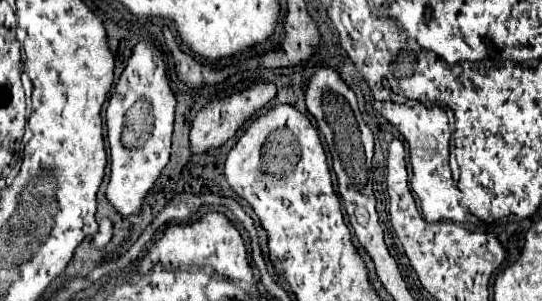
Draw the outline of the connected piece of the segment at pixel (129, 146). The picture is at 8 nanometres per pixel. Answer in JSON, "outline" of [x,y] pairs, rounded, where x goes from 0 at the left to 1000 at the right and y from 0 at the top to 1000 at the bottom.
{"outline":[[[260,133],[249,153],[245,186],[238,193],[238,206],[220,259],[220,279],[212,286],[212,306],[197,346],[194,392],[197,392],[197,458],[201,458],[201,492],[205,492],[205,585],[201,585],[194,651],[197,651],[201,678],[227,724],[238,724],[260,698],[260,678],[264,678],[271,638],[279,631],[279,618],[286,611],[286,598],[293,591],[293,578],[301,571],[301,558],[312,538],[323,319],[312,292],[304,233],[308,226],[304,226],[304,199],[301,199],[301,173],[286,166],[286,153],[275,133]]]}

